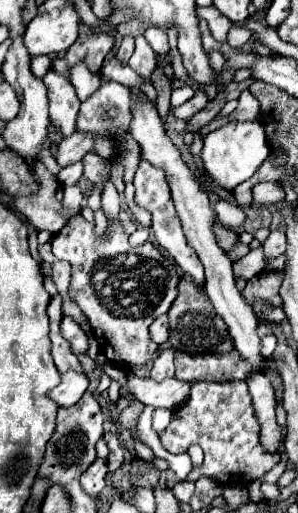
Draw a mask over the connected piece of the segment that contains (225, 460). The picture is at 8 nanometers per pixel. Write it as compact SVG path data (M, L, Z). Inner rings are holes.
M245 381L191 383L189 399L173 411L171 423L161 433L161 443L169 453L183 453L189 445L199 443L205 451L205 463L201 467L195 467L189 479L197 481L199 475L207 475L225 487L245 487L261 479L273 465L281 461L279 453L269 453L259 441L259 421L255 417Z

